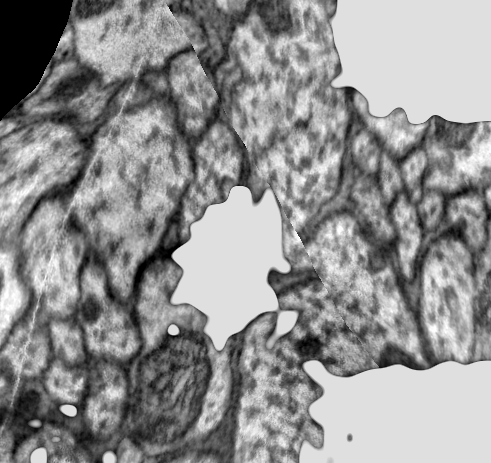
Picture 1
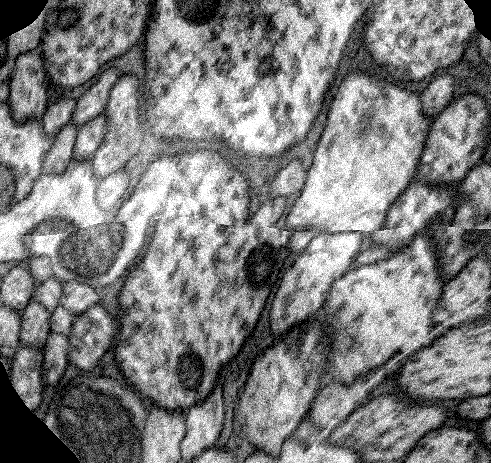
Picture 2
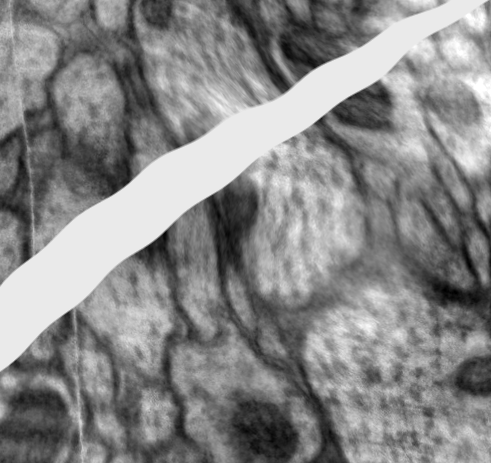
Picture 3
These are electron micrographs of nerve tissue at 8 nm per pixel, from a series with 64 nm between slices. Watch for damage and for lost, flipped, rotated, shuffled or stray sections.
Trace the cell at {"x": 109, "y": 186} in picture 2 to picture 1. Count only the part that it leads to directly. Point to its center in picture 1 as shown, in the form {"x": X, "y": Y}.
{"x": 366, "y": 152}

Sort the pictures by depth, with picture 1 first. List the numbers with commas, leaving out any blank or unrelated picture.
1, 3, 2

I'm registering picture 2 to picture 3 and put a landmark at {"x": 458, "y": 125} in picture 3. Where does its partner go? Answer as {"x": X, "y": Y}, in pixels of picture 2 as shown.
{"x": 6, "y": 180}

